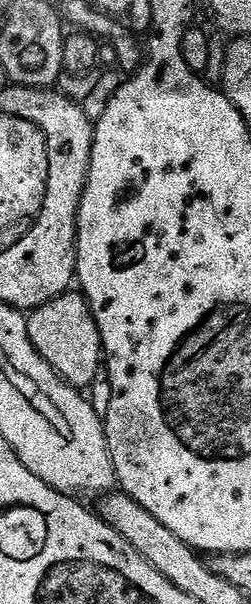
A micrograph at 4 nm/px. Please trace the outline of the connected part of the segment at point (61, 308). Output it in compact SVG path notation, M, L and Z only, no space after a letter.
M74 289L65 291L60 297L29 312L26 324L28 337L36 353L40 353L40 357L44 357L48 365L52 365L54 372L68 385L89 389L96 371L103 366L104 352L100 329L86 296Z

